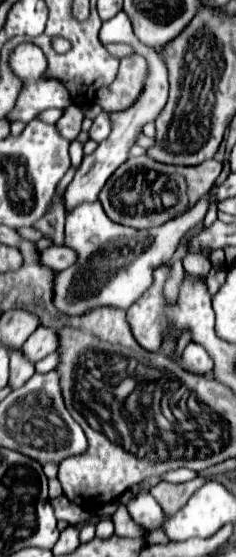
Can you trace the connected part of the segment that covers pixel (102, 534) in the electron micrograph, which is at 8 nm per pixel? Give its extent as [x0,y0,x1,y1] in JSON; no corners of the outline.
[95,518,114,539]

